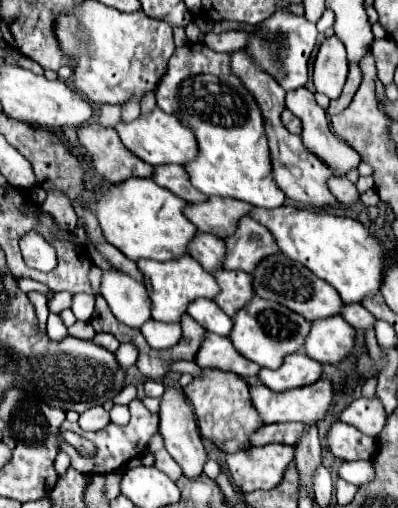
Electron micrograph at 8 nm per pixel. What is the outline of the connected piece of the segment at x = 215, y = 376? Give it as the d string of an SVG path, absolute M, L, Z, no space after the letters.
M202 368L200 376L196 376L188 384L188 390L184 390L184 394L194 406L200 432L210 438L222 452L246 450L248 434L262 426L260 418L256 418L256 410L250 400L248 382L232 372L224 372L218 368Z

